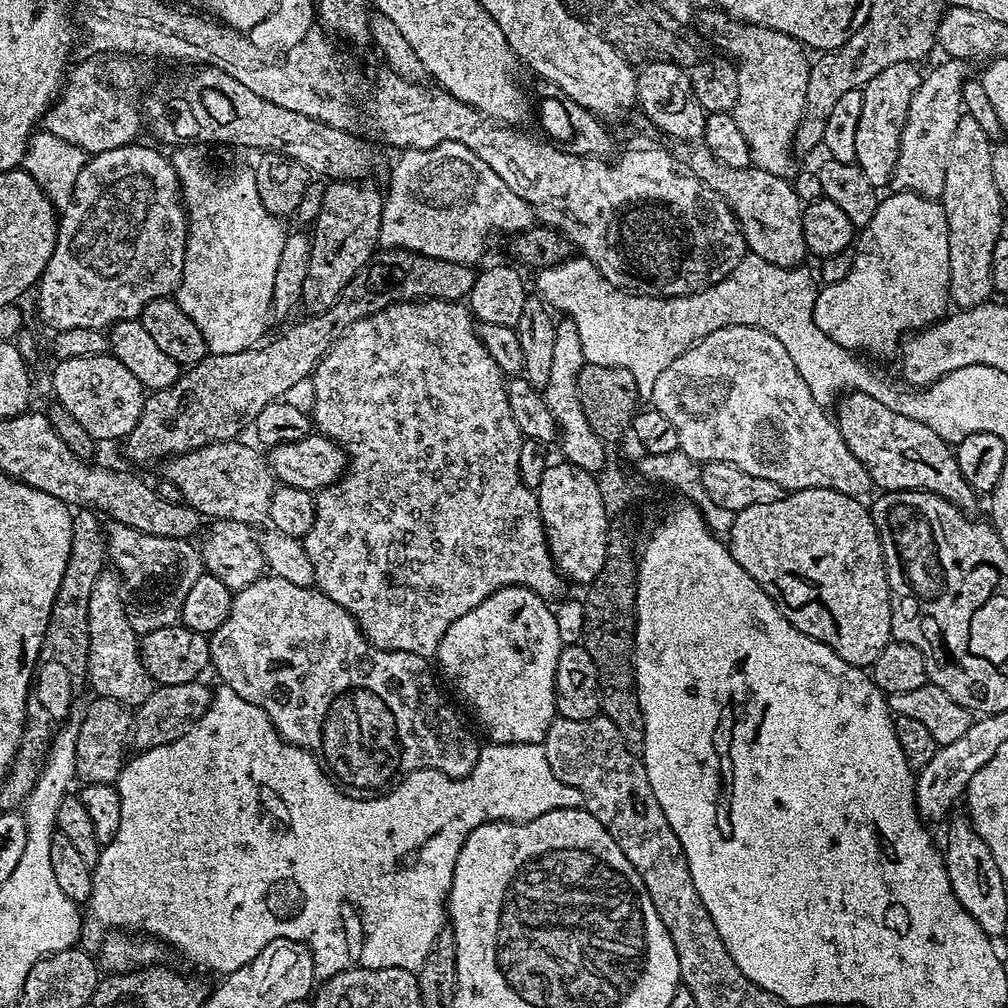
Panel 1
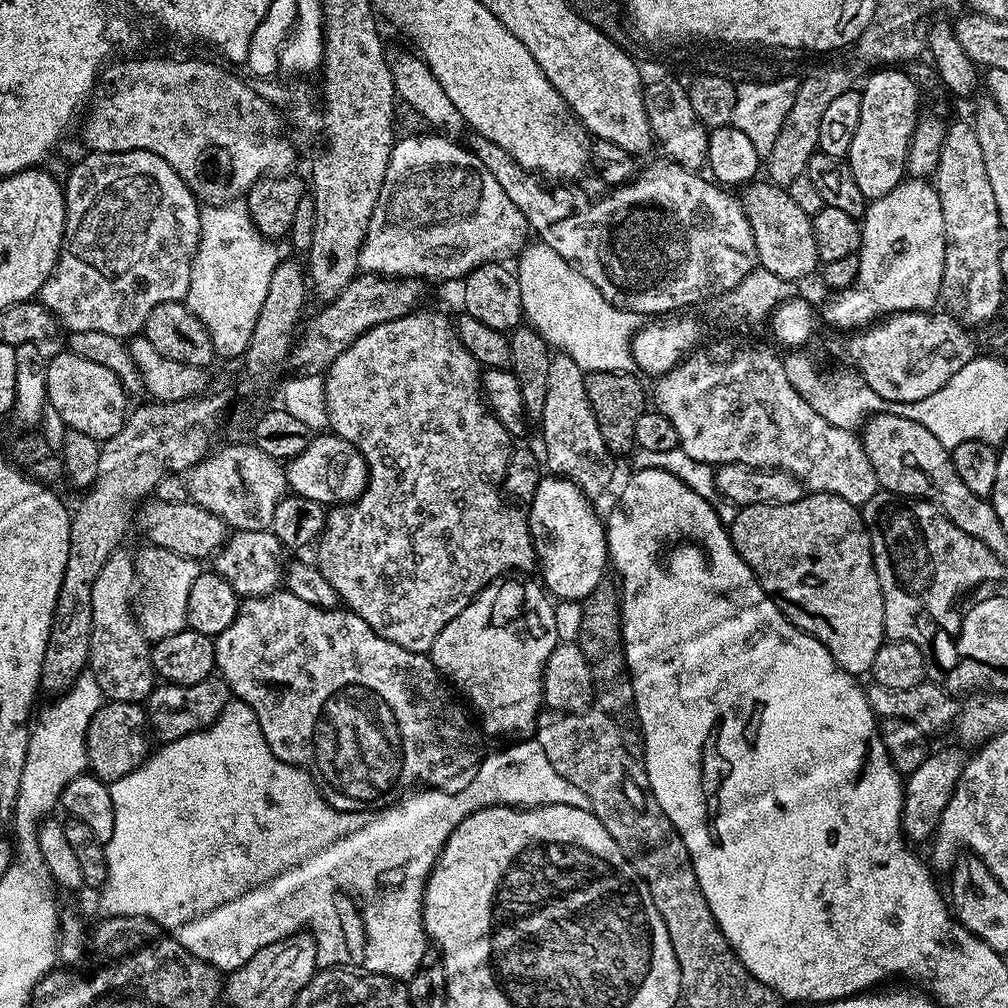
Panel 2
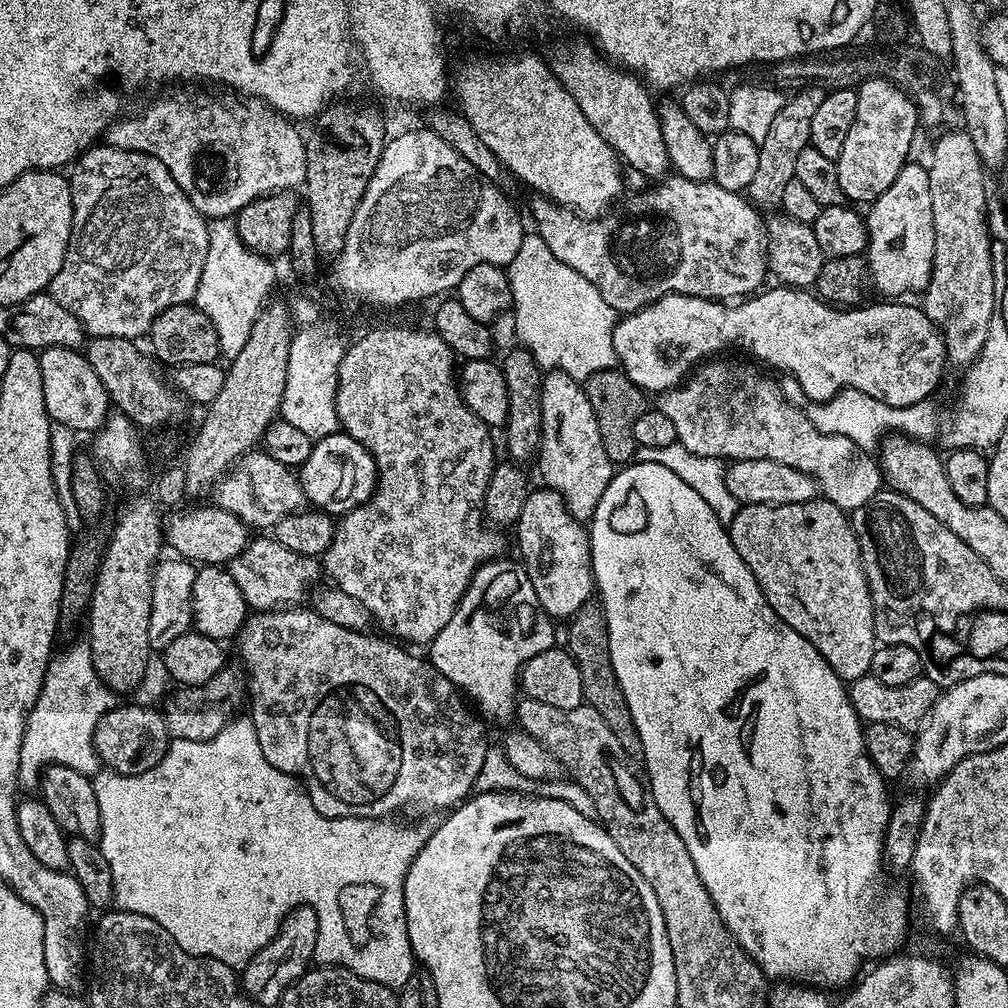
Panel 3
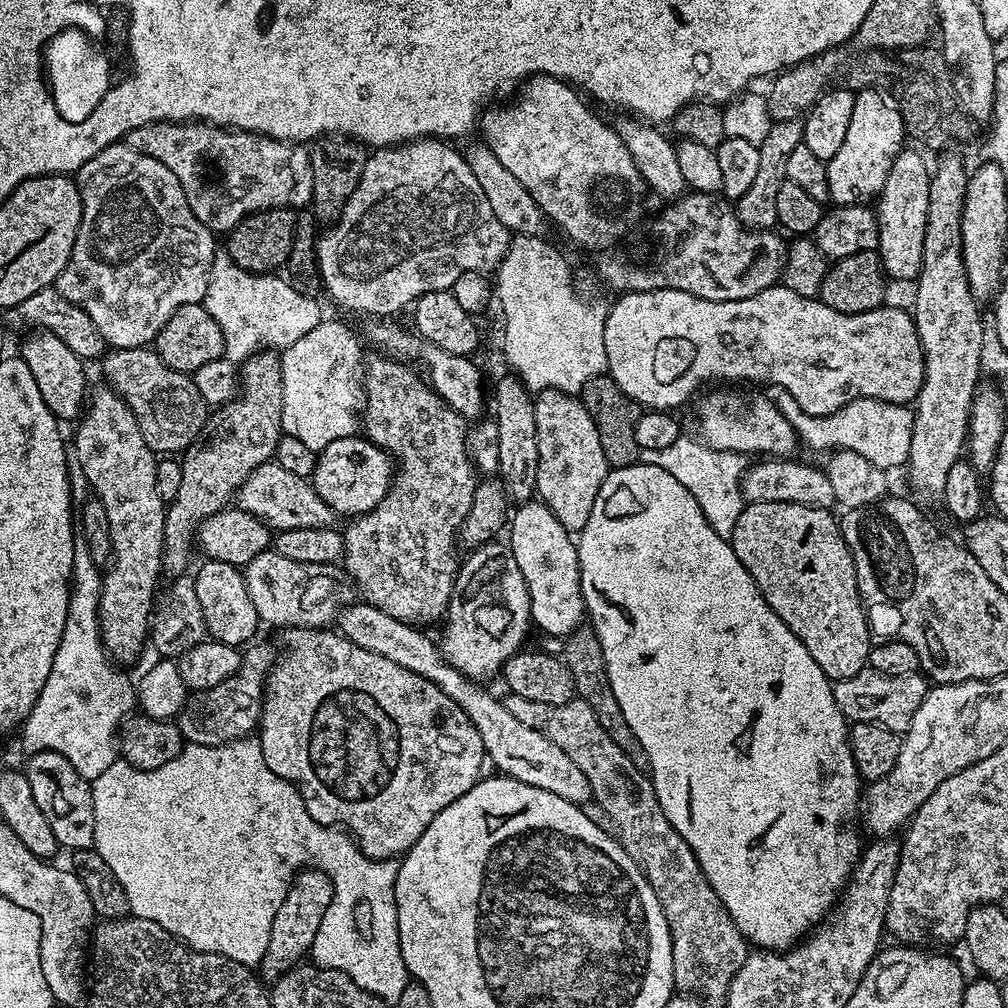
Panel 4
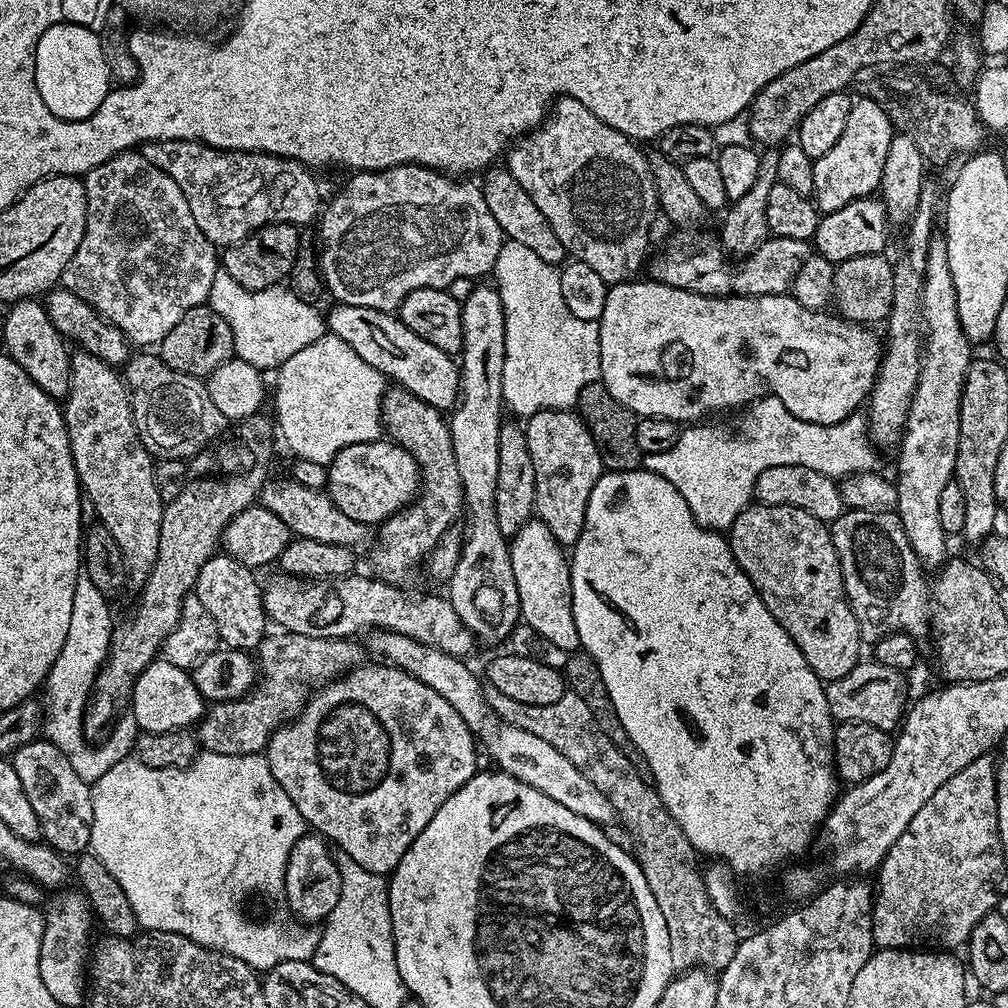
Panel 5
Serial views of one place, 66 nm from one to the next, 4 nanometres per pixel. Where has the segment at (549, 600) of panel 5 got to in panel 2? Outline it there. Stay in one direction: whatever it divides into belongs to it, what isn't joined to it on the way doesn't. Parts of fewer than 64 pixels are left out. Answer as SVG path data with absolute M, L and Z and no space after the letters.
M555 474L545 475L538 482L537 489L527 505L528 529L532 535L532 545L536 547L539 579L549 597L560 600L583 602L599 584L605 583L604 568L609 567L608 538L606 524L598 513L592 509L593 501L572 480Z

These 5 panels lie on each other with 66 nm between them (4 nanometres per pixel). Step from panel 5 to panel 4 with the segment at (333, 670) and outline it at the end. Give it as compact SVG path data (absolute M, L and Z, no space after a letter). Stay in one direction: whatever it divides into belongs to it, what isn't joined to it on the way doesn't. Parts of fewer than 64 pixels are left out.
M249 643L243 649L239 670L226 678L226 682L218 682L218 686L210 690L195 693L181 709L178 723L187 743L218 746L252 736L257 731L264 705L264 682L272 670L274 651L268 644L256 643Z

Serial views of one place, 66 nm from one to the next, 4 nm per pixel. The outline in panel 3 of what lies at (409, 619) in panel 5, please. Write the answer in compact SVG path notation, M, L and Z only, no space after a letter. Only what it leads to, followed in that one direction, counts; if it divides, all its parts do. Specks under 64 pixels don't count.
M271 535L257 536L260 536L257 540L256 537L249 539L246 550L242 550L238 558L226 565L234 582L238 582L238 590L242 590L242 598L249 609L256 612L271 612L285 606L299 605L303 601L300 599L304 595L305 599L317 583L315 580L322 576L321 561L315 556L303 556L286 550L286 546L282 546L282 542L278 542Z

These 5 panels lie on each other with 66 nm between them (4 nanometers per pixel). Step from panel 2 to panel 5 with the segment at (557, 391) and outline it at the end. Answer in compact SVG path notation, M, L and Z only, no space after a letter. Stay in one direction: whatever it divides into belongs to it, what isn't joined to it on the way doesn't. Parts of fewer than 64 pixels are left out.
M551 408L535 412L527 417L523 429L534 462L535 515L561 546L574 546L584 529L590 490L606 471L598 446L584 421L572 410Z

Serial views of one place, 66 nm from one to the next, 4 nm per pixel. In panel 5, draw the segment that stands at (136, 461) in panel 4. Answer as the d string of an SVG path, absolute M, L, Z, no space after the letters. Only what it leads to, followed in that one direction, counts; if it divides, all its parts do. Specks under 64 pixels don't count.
M83 350L71 353L72 377L67 396L62 400L64 425L70 438L72 461L82 485L83 495L96 507L95 519L114 534L118 550L122 550L124 563L133 577L147 577L152 563L158 558L158 538L162 526L165 501L158 494L154 457L148 452L148 445L136 429L136 419L132 413L132 398L123 375L113 365L94 358L94 354Z

